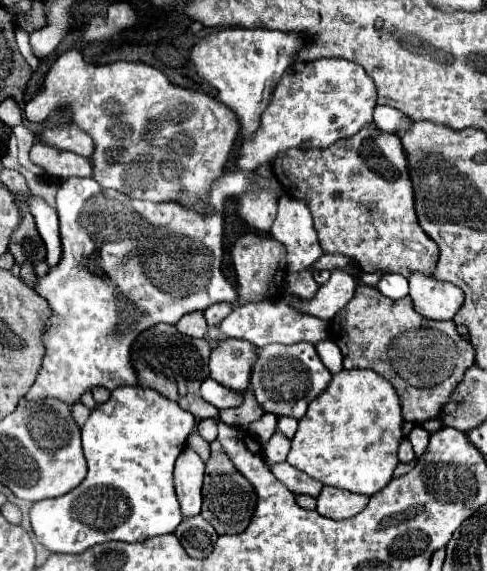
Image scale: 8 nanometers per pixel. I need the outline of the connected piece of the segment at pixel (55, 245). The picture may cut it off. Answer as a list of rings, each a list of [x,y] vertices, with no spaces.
[[[32,195],[26,200],[21,198],[20,201],[25,201],[30,206],[30,212],[34,214],[38,234],[42,236],[44,246],[46,246],[46,262],[50,266],[56,266],[58,264],[58,258],[62,254],[62,248],[60,248],[60,232],[58,232],[58,214],[56,214],[56,210],[52,206],[48,206],[38,196]]]

